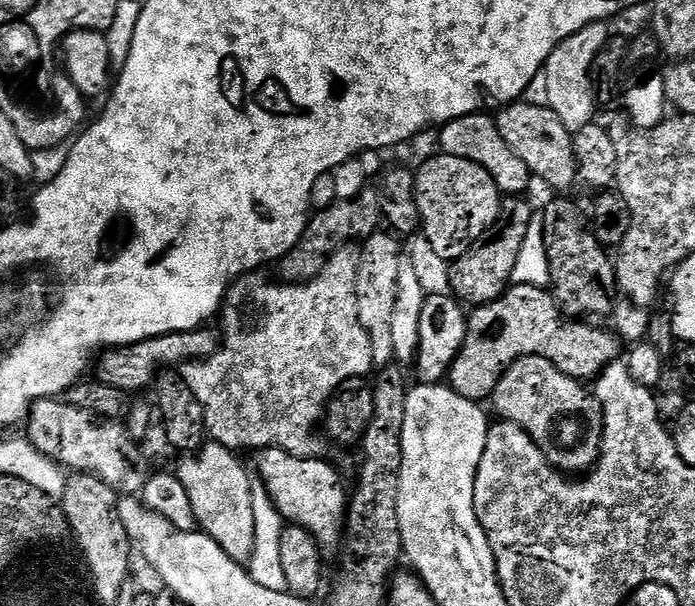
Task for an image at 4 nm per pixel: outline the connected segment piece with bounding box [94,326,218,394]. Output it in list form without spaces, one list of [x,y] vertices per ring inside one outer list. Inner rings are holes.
[[[201,326],[195,332],[172,332],[169,336],[155,336],[137,344],[126,344],[123,348],[111,347],[99,357],[100,361],[95,361],[95,379],[127,394],[138,392],[144,387],[147,389],[164,369],[175,369],[194,360],[205,360],[218,350],[217,333],[215,336],[206,329]]]

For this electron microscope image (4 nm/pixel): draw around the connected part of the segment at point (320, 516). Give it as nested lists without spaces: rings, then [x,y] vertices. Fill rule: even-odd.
[[[266,448],[259,453],[256,468],[260,471],[263,491],[272,500],[277,510],[288,524],[305,528],[316,537],[321,549],[328,550],[341,543],[346,528],[346,492],[340,486],[340,476],[324,460],[293,456],[284,448]]]

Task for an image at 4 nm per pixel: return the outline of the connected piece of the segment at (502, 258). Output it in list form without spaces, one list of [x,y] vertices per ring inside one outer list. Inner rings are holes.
[[[508,198],[501,203],[500,217],[496,219],[496,223],[492,225],[487,235],[473,244],[467,252],[463,252],[457,260],[451,261],[450,286],[452,296],[457,301],[468,306],[479,306],[497,300],[508,291],[512,270],[526,238],[527,228],[533,219],[532,208],[524,198]]]

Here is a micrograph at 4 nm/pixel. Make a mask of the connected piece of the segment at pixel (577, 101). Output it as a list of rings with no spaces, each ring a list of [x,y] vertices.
[[[604,22],[585,25],[551,52],[542,69],[544,96],[548,99],[545,100],[547,107],[551,108],[553,114],[573,134],[579,132],[581,128],[589,127],[593,123],[592,115],[598,109],[590,74],[596,55],[607,45],[604,43],[608,40],[608,27],[609,25]]]

